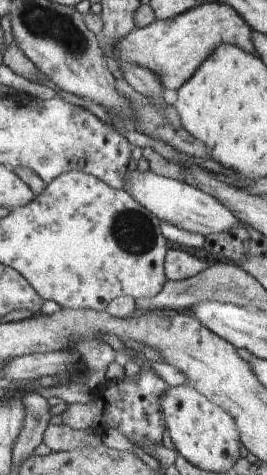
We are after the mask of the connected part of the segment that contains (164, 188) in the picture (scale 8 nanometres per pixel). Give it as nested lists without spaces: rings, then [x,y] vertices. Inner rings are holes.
[[[136,169],[126,173],[124,189],[130,192],[132,197],[135,197],[142,206],[153,211],[154,215],[157,215],[162,221],[166,221],[179,229],[201,233],[205,237],[210,234],[230,231],[236,224],[244,224],[234,215],[233,211],[230,211],[229,207],[226,207],[225,204],[218,201],[213,195],[190,185],[186,181],[164,177],[164,175],[158,175],[158,173],[154,173],[154,171],[149,169],[143,172]]]

